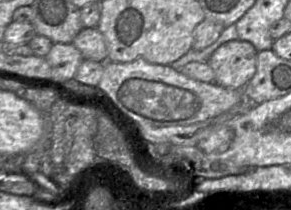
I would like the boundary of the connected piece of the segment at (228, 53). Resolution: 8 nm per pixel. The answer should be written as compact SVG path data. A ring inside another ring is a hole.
M248 41L222 44L208 61L214 72L214 83L228 89L243 89L256 73L257 53Z

